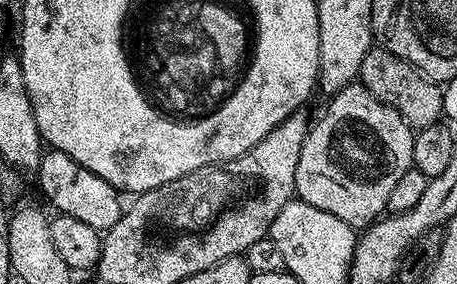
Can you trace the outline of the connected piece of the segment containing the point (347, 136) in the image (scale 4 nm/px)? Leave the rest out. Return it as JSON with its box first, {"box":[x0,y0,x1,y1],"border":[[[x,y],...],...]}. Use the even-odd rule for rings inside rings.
{"box":[295,83,414,231],"border":[[[354,83],[332,94],[325,114],[312,122],[303,151],[299,151],[299,167],[295,167],[296,196],[343,219],[355,231],[364,230],[387,210],[387,198],[399,178],[413,168],[414,130],[387,103],[383,103],[367,87]]]}

